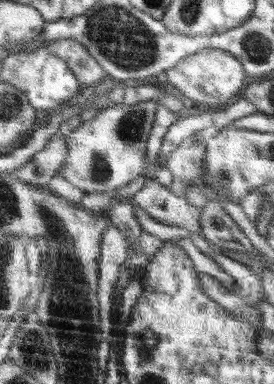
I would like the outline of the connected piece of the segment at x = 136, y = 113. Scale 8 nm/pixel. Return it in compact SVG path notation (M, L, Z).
M131 83L123 96L123 104L101 106L93 121L81 122L78 128L65 135L68 154L58 173L84 193L114 192L145 173L150 165L149 137L153 137L157 109L161 109L158 100L151 101L156 97L159 97L157 87L149 83L133 87Z

